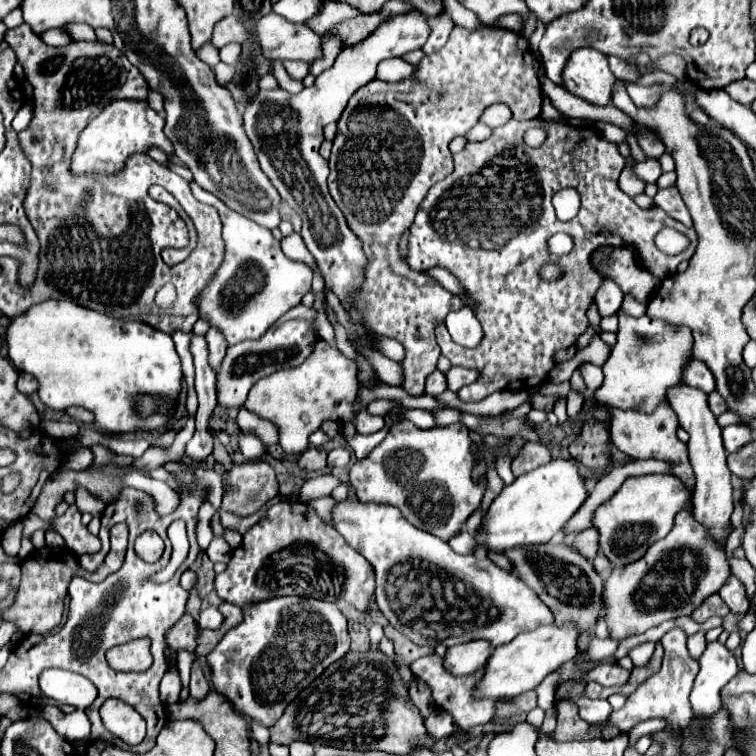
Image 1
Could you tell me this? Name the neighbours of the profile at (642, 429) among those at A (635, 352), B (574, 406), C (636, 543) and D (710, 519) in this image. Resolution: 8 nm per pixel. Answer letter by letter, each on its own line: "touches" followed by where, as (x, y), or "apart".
A: touches (637, 408)
B: apart
C: touches (680, 480)
D: touches (691, 466)

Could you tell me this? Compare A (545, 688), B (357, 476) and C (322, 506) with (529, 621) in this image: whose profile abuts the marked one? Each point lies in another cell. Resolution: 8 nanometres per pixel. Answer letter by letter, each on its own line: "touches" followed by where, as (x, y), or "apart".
A: apart
B: touches (404, 517)
C: touches (331, 512)

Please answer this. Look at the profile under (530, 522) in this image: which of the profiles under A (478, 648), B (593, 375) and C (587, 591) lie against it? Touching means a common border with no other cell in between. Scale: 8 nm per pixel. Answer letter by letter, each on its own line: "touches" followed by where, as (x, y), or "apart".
A: apart
B: apart
C: touches (525, 544)

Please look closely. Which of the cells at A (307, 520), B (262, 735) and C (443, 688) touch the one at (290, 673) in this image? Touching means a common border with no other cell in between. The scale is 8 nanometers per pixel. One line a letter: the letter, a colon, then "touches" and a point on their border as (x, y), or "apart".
A: touches (291, 595)
B: touches (260, 723)
C: apart

